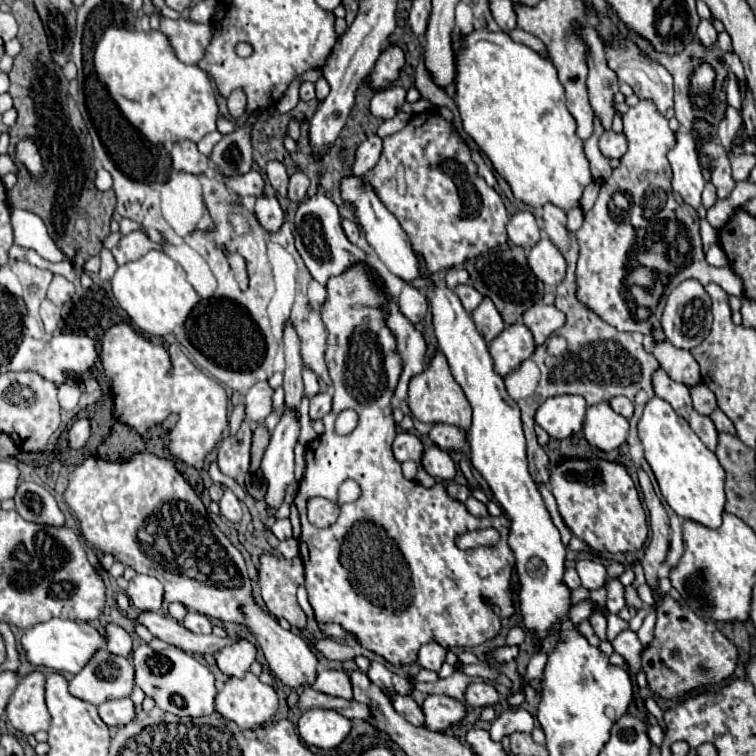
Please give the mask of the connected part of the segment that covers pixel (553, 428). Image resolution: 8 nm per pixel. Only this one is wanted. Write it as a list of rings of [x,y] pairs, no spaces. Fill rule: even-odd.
[[[552,396],[540,404],[534,420],[550,434],[550,438],[562,440],[582,428],[584,412],[586,400],[582,396]]]

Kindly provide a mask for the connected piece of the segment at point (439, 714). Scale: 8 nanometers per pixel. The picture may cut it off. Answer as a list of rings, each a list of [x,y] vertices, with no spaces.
[[[426,696],[422,712],[424,712],[424,726],[436,732],[442,732],[444,728],[460,722],[466,714],[464,704],[450,696]]]

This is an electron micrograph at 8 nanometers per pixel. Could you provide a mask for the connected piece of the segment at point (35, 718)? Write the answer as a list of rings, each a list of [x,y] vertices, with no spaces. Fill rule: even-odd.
[[[32,672],[18,682],[10,696],[6,716],[22,734],[36,734],[50,726],[50,714],[44,702],[44,682],[42,672]]]

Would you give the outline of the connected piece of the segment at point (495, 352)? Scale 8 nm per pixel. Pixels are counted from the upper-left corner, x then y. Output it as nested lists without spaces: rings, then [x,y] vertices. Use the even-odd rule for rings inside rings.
[[[518,322],[518,324],[506,326],[490,342],[488,348],[490,348],[490,354],[494,358],[496,372],[500,376],[506,376],[534,354],[536,344],[534,344],[532,332],[524,324]]]

